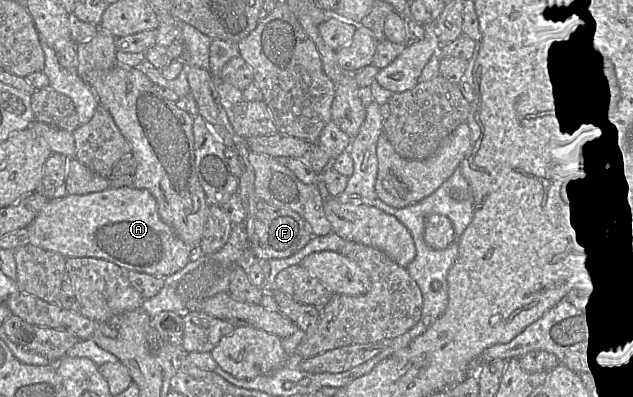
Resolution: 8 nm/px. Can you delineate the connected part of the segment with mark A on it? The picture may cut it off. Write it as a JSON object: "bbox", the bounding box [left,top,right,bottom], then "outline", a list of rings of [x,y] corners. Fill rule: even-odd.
{"bbox":[26,186,193,278],"outline":[[[133,186],[111,188],[85,195],[69,195],[61,199],[50,199],[26,227],[29,243],[42,249],[57,252],[65,258],[91,257],[112,262],[129,271],[146,273],[166,278],[184,268],[193,258],[193,248],[176,236],[174,231],[160,218],[157,202],[146,189]]]}

